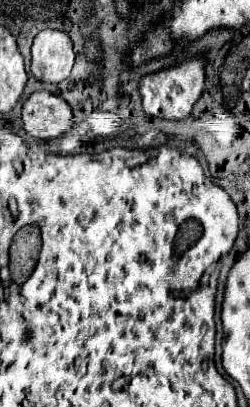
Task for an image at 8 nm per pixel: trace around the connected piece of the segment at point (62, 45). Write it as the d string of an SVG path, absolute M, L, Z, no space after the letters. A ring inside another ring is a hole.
M42 30L33 40L31 74L41 82L59 84L69 78L75 57L72 41L66 32Z

